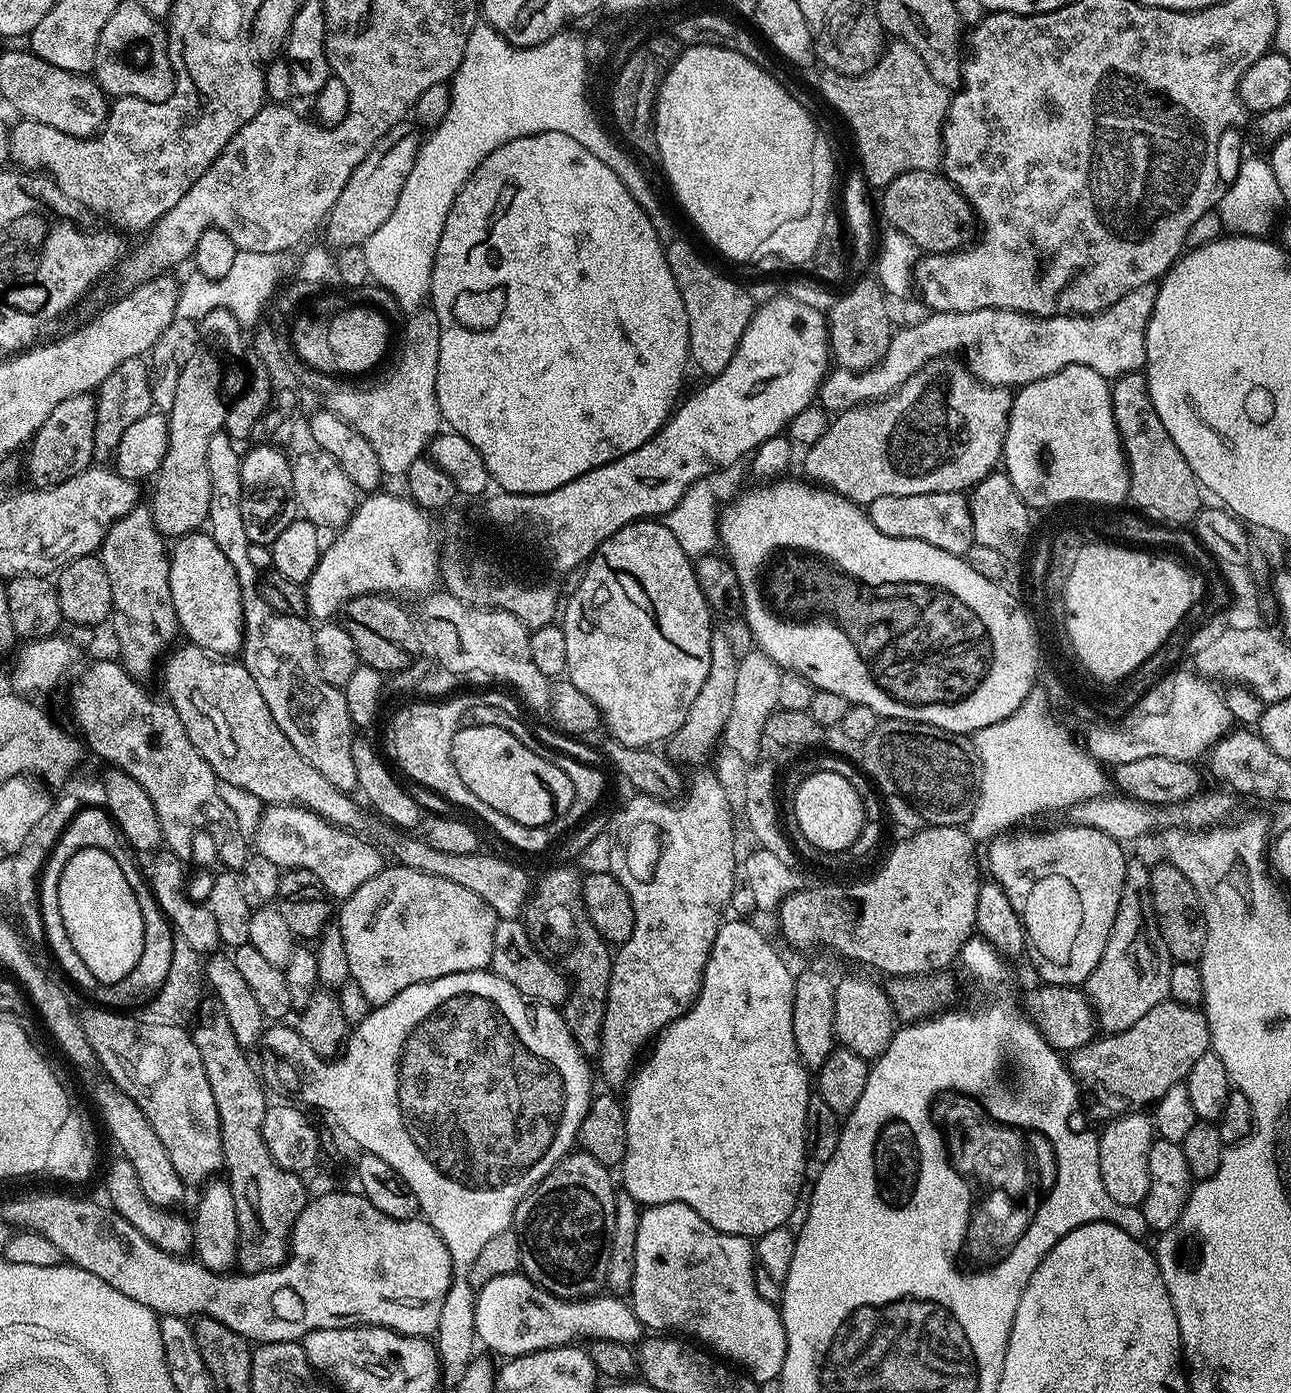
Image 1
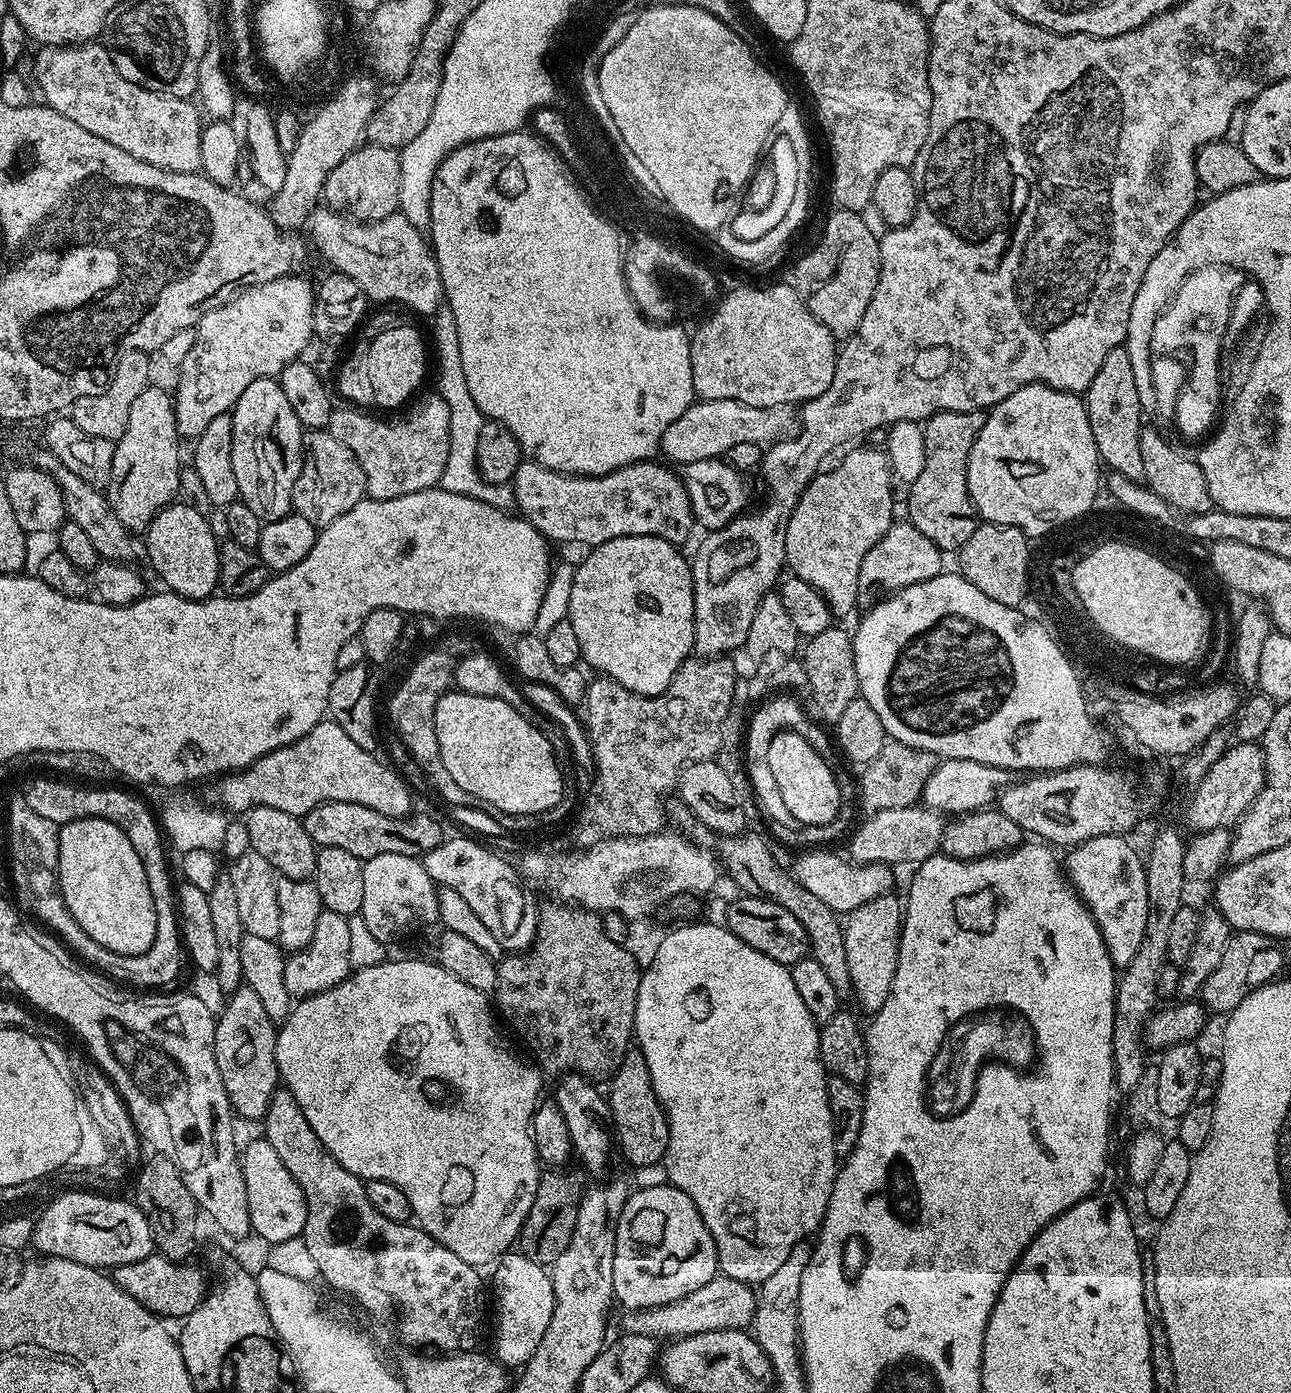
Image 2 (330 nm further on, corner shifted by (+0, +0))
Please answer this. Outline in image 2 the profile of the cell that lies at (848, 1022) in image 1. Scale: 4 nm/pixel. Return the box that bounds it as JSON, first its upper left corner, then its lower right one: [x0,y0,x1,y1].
[843,894,902,1014]

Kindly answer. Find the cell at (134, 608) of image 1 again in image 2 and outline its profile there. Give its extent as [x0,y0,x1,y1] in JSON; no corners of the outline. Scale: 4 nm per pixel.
[106,386,181,534]

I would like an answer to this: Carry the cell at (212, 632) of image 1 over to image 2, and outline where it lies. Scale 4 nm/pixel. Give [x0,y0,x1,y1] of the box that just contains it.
[146,502,220,600]

